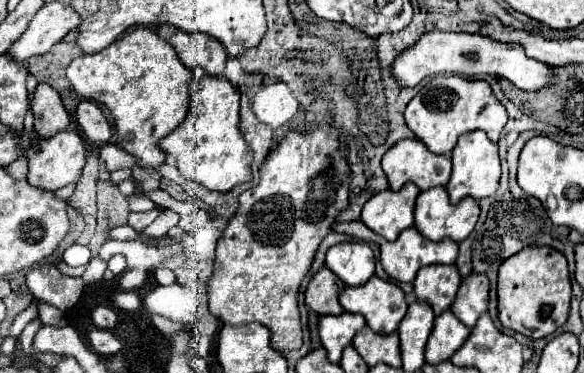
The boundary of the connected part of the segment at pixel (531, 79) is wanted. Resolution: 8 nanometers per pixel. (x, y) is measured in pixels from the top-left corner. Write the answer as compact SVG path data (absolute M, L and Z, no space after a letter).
M427 31L411 47L395 57L391 63L391 75L401 87L415 87L421 79L437 73L455 73L461 77L473 75L495 75L505 77L523 91L537 91L547 87L551 71L545 63L529 59L523 47L515 43L499 43L491 37L481 37L477 33L451 33L451 31Z

